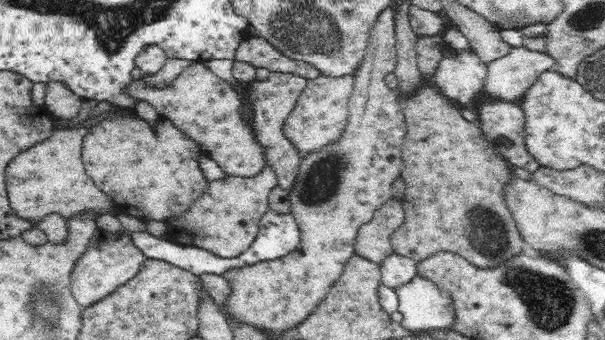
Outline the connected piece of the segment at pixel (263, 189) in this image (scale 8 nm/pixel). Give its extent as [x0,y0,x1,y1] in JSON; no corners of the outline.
[170,167,276,259]

